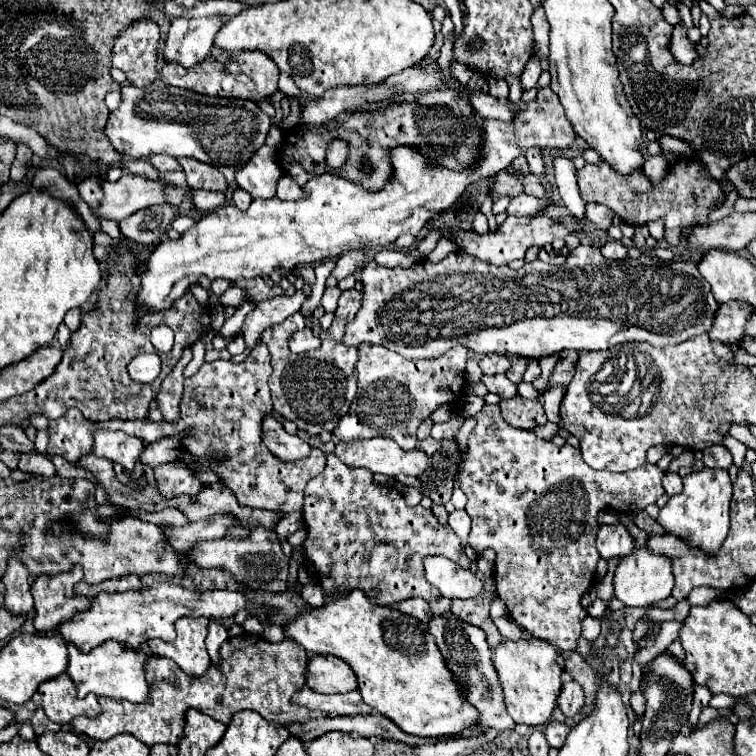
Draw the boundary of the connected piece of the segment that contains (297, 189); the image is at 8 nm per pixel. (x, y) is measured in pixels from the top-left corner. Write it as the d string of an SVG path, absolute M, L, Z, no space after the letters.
M282 177L280 179L280 183L278 183L278 193L276 193L276 197L278 199L284 199L284 201L296 201L296 199L302 199L306 193L304 193L304 189L300 187L300 185L296 185L290 177Z

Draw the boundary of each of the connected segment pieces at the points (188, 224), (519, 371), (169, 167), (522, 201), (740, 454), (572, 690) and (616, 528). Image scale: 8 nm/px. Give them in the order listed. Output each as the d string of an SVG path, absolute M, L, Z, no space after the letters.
M178 215L176 219L174 219L174 223L172 223L172 227L182 235L182 233L186 233L188 229L192 229L194 227L194 217L188 217L188 215Z
M512 359L512 367L510 371L506 373L506 377L514 383L520 383L522 381L522 375L526 371L526 359Z
M152 155L150 163L162 173L166 173L166 171L182 171L180 163L174 157L168 157L168 155Z
M518 195L510 201L508 209L506 209L506 215L514 215L514 217L526 217L526 215L532 215L540 209L544 209L546 205L550 203L550 199L536 199L536 197L530 197L530 195Z
M730 434L724 436L723 445L732 454L734 464L739 468L739 470L742 470L742 465L745 460L745 453L748 448L733 438Z
M568 681L564 683L564 689L558 697L558 707L562 709L562 713L572 719L574 715L580 713L580 709L584 707L584 693L580 689L580 685L576 681Z
M622 523L600 525L598 537L596 537L596 547L604 559L622 557L622 555L632 553L634 539L630 537L630 533L626 531L626 527Z

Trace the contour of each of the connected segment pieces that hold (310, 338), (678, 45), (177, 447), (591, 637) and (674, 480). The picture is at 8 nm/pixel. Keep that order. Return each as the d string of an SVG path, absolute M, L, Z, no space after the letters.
M310 329L298 331L292 339L290 339L290 351L292 353L304 353L304 351L312 351L316 347L320 347L320 339L314 337L314 333Z
M682 25L674 27L670 51L678 63L692 63L694 59L698 59L694 43L690 43L690 39L686 37L686 27L682 27Z
M172 437L170 439L160 439L156 443L146 445L146 449L140 455L140 461L144 465L156 467L156 465L170 463L170 461L178 459L180 451L182 451L182 441L180 439L172 439Z
M586 617L582 623L582 637L588 641L596 641L600 635L600 619Z
M664 473L662 487L672 497L672 495L676 495L676 493L682 491L682 477L678 473Z

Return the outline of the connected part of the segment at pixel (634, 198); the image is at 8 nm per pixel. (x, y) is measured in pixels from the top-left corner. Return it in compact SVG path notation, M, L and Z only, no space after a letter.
M678 157L668 163L666 175L660 179L660 183L652 183L644 169L636 171L636 175L628 175L628 179L620 179L608 163L590 165L586 163L584 169L576 173L580 195L586 203L602 203L610 207L624 223L628 225L646 225L648 221L662 219L665 227L665 239L670 246L676 246L682 239L682 233L692 225L704 225L708 223L708 215L712 209L720 207L726 199L726 193L722 191L720 183L706 173L702 173L702 167L696 157Z

